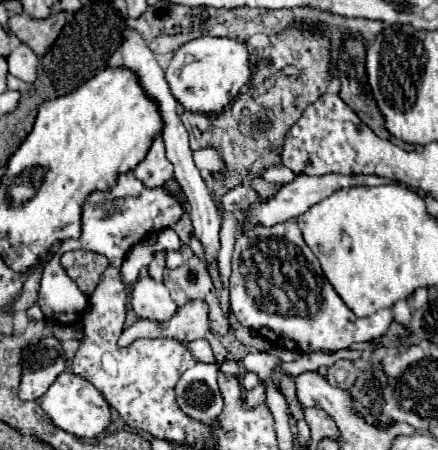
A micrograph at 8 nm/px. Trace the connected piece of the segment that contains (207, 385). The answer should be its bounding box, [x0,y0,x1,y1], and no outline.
[176,363,222,425]

